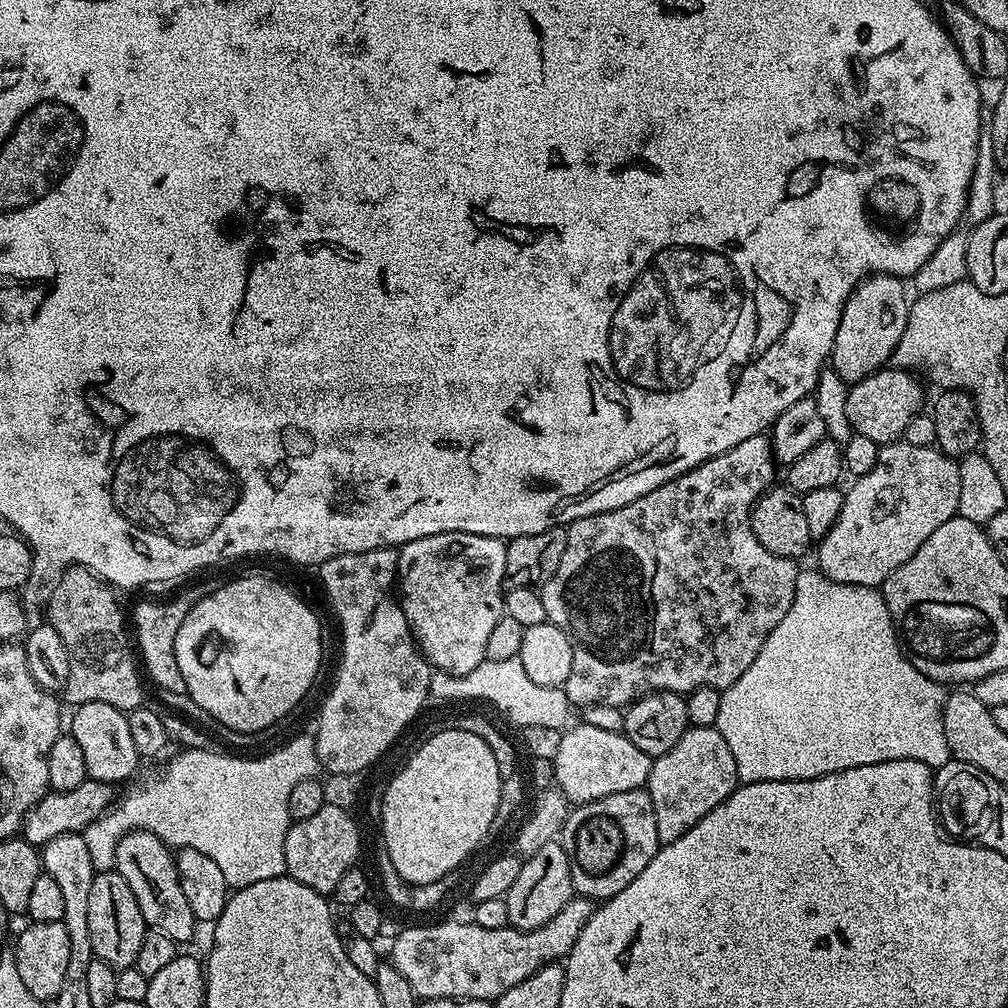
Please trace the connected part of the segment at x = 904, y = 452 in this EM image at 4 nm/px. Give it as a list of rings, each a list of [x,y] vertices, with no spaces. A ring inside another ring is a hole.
[[[893,442],[883,445],[878,454],[878,462],[874,462],[874,470],[855,477],[851,482],[852,489],[844,492],[842,510],[830,526],[830,530],[818,542],[815,549],[818,571],[834,582],[842,582],[850,586],[866,586],[879,589],[942,526],[942,522],[950,522],[957,516],[959,498],[961,497],[961,479],[959,463],[947,456],[935,446],[927,448],[924,444],[904,444]]]

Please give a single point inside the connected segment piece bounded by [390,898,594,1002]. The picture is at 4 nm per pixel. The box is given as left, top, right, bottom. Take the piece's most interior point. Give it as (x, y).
(453, 961)

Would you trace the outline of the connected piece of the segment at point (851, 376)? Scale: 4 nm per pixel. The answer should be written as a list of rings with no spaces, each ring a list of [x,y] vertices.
[[[873,274],[864,277],[842,310],[830,368],[849,386],[885,367],[893,359],[903,331],[906,330],[910,296],[904,293],[905,281],[899,276]]]

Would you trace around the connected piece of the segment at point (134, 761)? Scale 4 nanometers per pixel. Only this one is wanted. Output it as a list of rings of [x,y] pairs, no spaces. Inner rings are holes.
[[[106,702],[77,704],[73,712],[76,713],[72,716],[70,735],[74,738],[74,742],[78,742],[78,746],[82,750],[86,761],[88,779],[106,782],[113,786],[119,786],[123,780],[130,779],[135,774],[136,767],[142,764],[142,757],[138,754],[138,750],[134,750],[134,741],[130,734],[130,722],[128,721],[127,715],[119,712],[114,706],[106,706]]]

